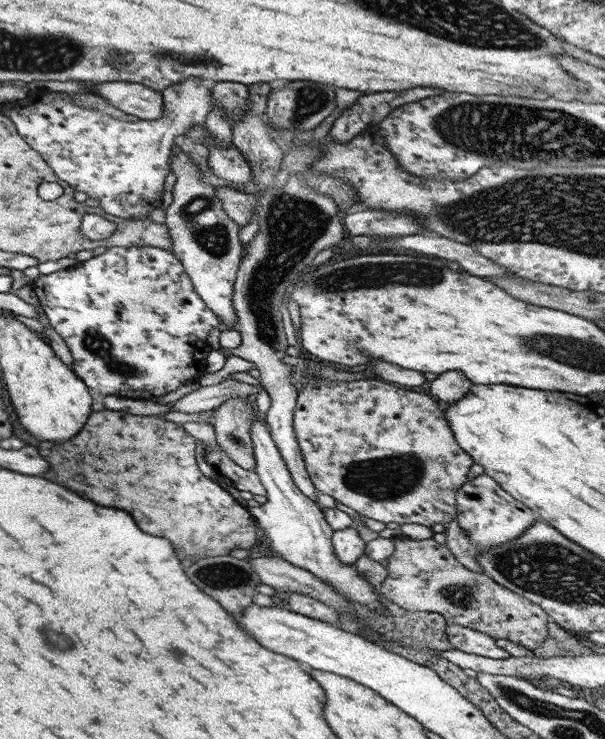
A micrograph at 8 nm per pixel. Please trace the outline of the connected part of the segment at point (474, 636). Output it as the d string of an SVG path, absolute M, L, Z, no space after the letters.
M448 623L446 627L448 640L456 649L465 653L477 654L492 659L504 659L510 654L496 645L495 639L486 633L481 633L454 623Z

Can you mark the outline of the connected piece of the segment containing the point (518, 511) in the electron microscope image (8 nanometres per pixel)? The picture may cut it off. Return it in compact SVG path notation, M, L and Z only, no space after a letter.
M486 473L468 479L462 484L462 487L456 491L456 502L455 520L458 520L462 532L468 534L476 552L480 553L520 538L532 526L532 522L540 519L532 509L523 502L517 501Z

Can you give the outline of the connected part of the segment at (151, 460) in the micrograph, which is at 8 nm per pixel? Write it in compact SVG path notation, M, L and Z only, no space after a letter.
M102 410L92 411L88 417L87 423L80 429L78 434L68 439L67 441L48 441L40 440L38 450L44 460L48 461L49 468L46 470L46 478L52 478L52 482L60 482L80 494L86 494L90 500L102 504L102 506L116 507L116 510L128 511L128 514L133 516L136 524L140 526L140 530L152 534L152 536L160 536L168 539L174 547L174 551L178 554L180 560L192 558L194 562L202 560L202 558L210 558L212 556L226 556L230 554L230 550L236 548L250 549L255 544L255 532L258 530L254 526L255 518L250 514L247 507L239 504L229 491L224 488L223 484L218 484L216 480L206 477L202 470L198 467L198 460L196 459L196 444L198 440L188 433L180 423L173 422L161 418L160 415L138 416L122 410Z

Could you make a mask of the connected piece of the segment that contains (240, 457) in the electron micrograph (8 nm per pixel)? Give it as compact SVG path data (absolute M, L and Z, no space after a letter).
M237 397L214 410L212 417L217 444L226 450L230 460L246 470L256 468L250 427L257 413L253 398Z

